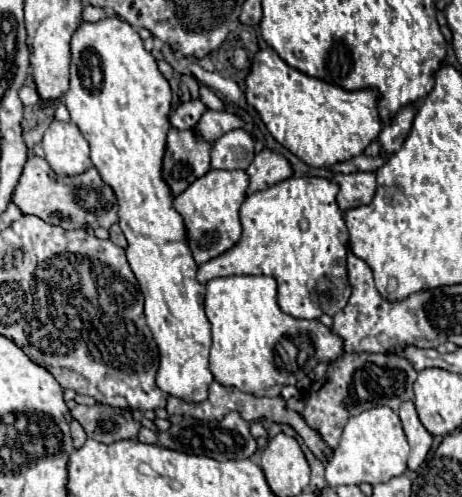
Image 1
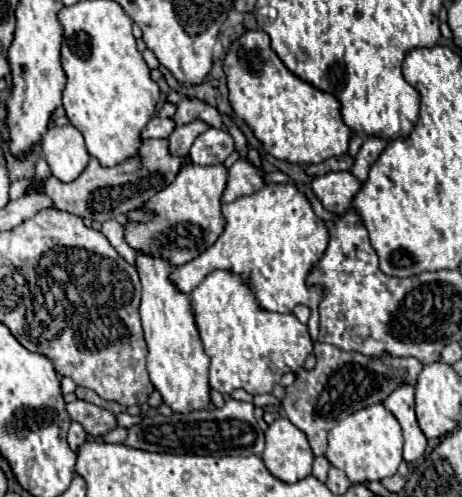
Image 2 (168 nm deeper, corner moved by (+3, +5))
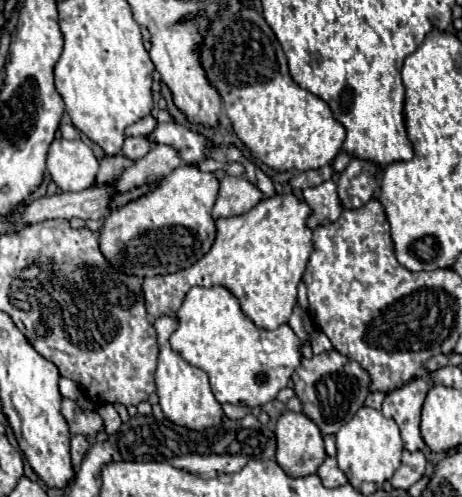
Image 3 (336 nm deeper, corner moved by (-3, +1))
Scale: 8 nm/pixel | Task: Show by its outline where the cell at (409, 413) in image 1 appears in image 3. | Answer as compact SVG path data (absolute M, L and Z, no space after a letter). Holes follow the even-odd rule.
M414 380L394 392L390 392L382 404L382 414L386 418L396 420L402 432L404 448L408 452L424 450L426 442L422 440L420 434L420 410L428 392L428 382L426 380Z

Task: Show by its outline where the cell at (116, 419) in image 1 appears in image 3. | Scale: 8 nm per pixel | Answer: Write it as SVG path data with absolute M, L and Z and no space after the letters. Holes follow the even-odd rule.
M62 400L62 416L66 418L72 434L96 436L100 430L104 430L104 420L100 418L100 414L94 410L80 408L74 400Z

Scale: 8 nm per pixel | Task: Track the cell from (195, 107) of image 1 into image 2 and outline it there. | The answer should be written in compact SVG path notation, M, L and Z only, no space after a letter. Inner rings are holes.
M152 118L146 128L142 130L142 140L148 138L168 138L170 132L176 128L172 118Z

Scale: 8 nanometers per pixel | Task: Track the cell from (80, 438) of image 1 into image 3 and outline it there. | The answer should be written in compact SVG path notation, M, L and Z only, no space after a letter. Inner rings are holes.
M82 434L72 436L72 464L74 464L74 468L80 466L80 462L84 460L84 456L88 452L88 448L90 448L90 444L88 444L86 436L82 436Z

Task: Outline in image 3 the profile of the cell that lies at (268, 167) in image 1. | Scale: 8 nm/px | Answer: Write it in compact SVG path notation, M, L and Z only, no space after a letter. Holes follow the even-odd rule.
M226 176L220 182L220 194L214 204L212 216L214 218L226 218L232 214L244 214L244 210L250 210L260 202L264 194L258 186L250 184L246 178L240 176Z

